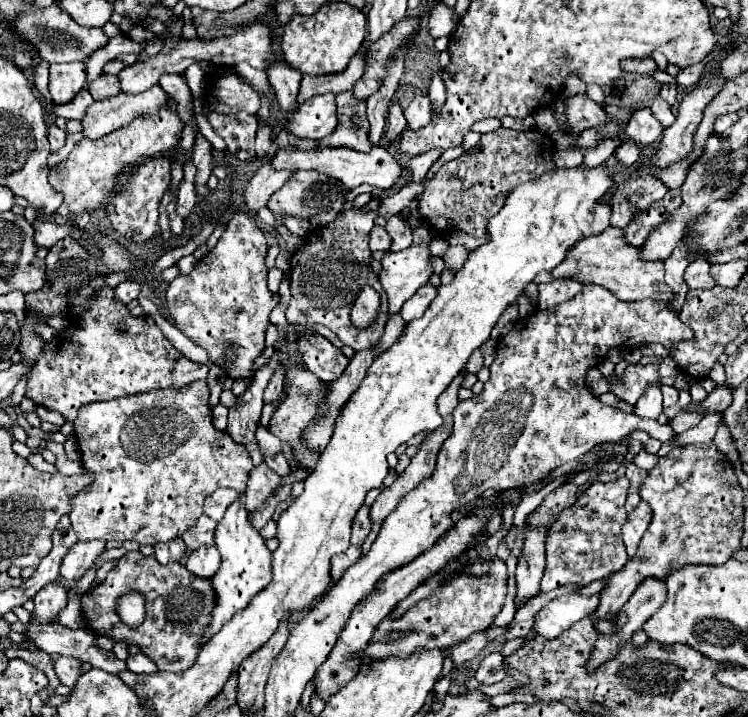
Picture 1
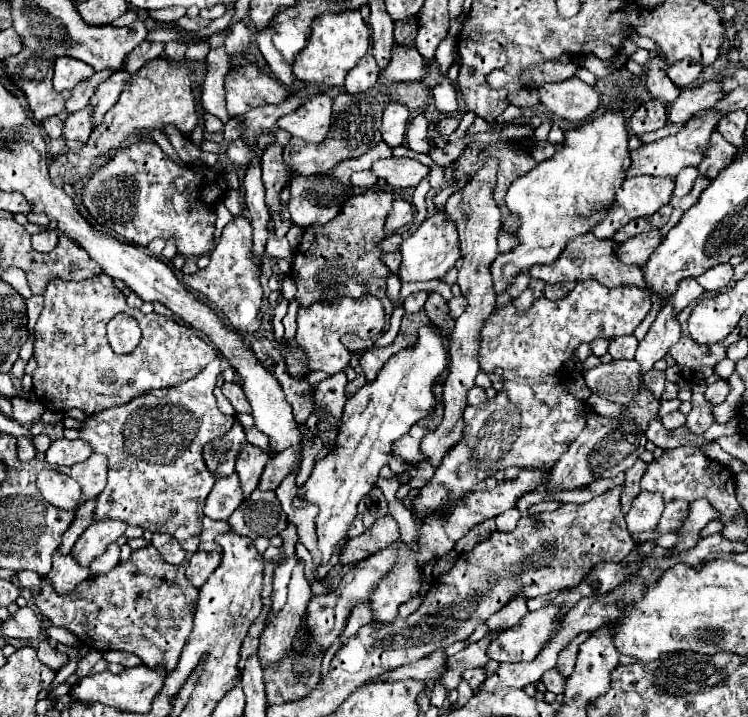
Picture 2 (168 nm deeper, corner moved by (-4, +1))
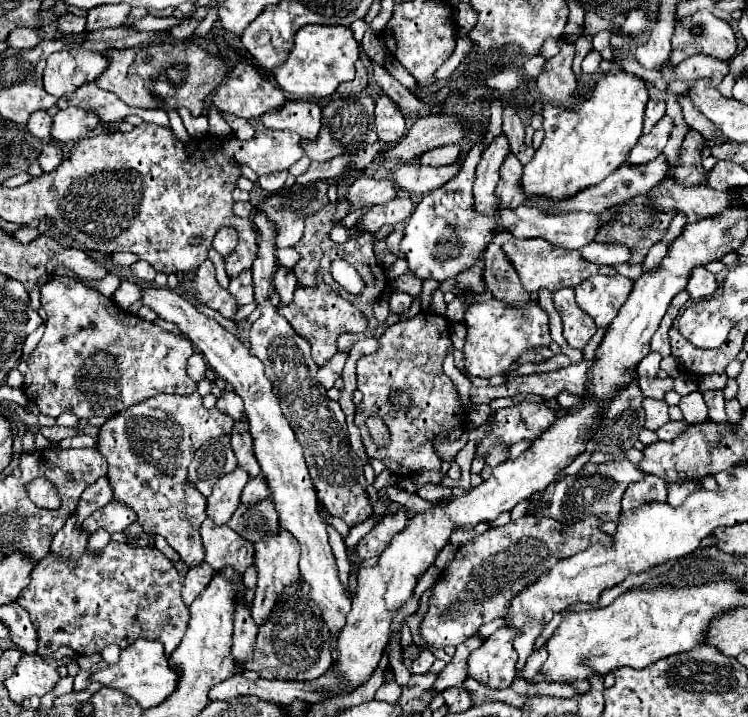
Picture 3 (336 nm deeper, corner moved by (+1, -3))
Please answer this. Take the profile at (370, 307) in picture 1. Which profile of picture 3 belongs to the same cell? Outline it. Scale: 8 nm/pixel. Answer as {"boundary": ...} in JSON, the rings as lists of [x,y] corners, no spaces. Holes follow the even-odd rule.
{"boundary":[[[321,284],[313,288],[297,288],[293,302],[281,310],[277,310],[287,318],[293,330],[303,336],[311,344],[311,356],[319,368],[323,368],[337,354],[337,338],[343,332],[361,334],[367,330],[367,318],[361,310],[349,304],[337,290]]]}

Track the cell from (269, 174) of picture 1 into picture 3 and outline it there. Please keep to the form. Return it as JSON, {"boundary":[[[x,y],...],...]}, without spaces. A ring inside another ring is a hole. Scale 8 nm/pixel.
{"boundary":[[[351,96],[351,98],[337,98],[331,104],[323,108],[323,118],[329,118],[329,124],[321,126],[319,138],[315,142],[301,142],[301,148],[305,156],[317,160],[317,162],[327,162],[335,156],[353,156],[361,152],[363,148],[371,146],[377,142],[377,134],[373,130],[373,108],[375,100],[371,96]]]}

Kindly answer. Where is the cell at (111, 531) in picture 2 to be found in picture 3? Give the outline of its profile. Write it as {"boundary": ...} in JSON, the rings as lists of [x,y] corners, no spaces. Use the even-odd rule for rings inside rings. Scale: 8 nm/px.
{"boundary":[[[111,500],[109,506],[97,510],[97,514],[91,514],[85,520],[85,526],[81,526],[81,528],[89,534],[93,534],[97,530],[107,530],[109,534],[113,534],[113,532],[123,532],[123,528],[127,528],[135,520],[137,520],[137,516],[125,504]]]}

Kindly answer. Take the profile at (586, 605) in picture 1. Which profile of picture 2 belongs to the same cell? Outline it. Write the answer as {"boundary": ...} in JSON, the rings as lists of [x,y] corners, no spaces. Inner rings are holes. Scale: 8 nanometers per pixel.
{"boundary":[[[544,606],[526,614],[518,626],[506,628],[494,642],[490,642],[488,658],[506,664],[532,662],[542,650],[542,644],[546,644],[558,628],[558,610],[558,606]]]}

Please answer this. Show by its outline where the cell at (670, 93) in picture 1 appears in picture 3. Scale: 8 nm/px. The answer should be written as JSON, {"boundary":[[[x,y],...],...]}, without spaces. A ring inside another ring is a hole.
{"boundary":[[[689,56],[683,62],[679,62],[675,68],[675,78],[683,80],[683,82],[695,82],[701,78],[713,78],[717,82],[717,86],[721,84],[721,80],[727,76],[729,68],[727,62],[711,58],[711,56]]]}

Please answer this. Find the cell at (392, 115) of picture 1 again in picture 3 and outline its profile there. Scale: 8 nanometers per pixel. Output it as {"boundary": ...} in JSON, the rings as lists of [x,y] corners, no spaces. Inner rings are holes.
{"boundary":[[[387,96],[375,100],[375,130],[379,140],[385,144],[395,144],[405,136],[405,118]]]}

